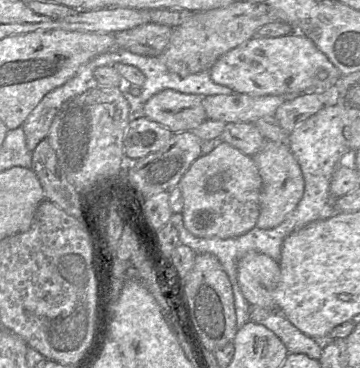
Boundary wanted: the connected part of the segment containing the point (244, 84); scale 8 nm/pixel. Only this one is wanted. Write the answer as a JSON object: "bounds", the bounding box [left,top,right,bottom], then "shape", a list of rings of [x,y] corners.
{"bounds":[209,32,342,96],"shape":[[[299,32],[280,37],[254,36],[219,57],[209,74],[214,83],[252,96],[323,92],[337,85],[342,76],[326,55]]]}

